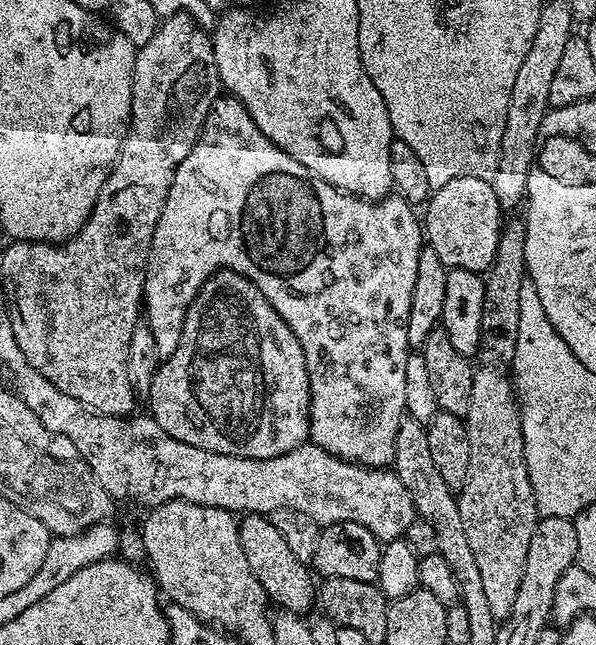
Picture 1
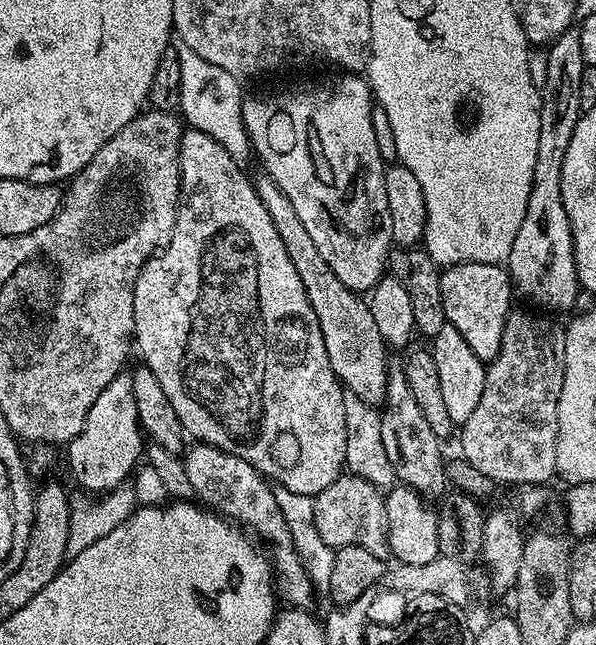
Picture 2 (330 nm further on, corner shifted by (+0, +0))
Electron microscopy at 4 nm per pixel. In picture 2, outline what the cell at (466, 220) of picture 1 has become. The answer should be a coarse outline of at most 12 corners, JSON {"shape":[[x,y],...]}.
{"shape":[[507,267],[441,271],[445,321],[487,362],[514,308]]}

